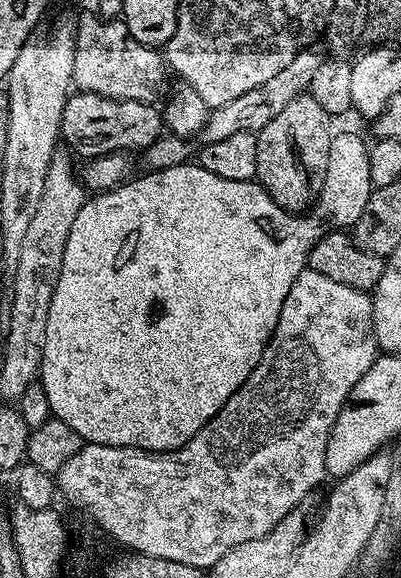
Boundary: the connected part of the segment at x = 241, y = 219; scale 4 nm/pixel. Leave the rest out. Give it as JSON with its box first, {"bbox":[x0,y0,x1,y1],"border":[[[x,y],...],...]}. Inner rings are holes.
{"bbox":[39,130,375,452],"border":[[[341,130],[339,132],[336,131],[331,140],[331,152],[329,153],[329,163],[327,164],[327,180],[323,184],[321,195],[318,196],[311,209],[300,216],[296,216],[279,204],[275,204],[273,197],[264,190],[260,182],[256,180],[251,182],[223,180],[223,176],[215,176],[215,172],[207,172],[207,168],[203,168],[200,164],[186,164],[163,168],[162,170],[141,172],[138,178],[136,176],[130,177],[113,190],[97,192],[92,196],[86,197],[83,208],[79,208],[79,216],[75,216],[75,224],[71,224],[71,236],[67,236],[67,248],[63,252],[63,268],[59,272],[59,284],[55,284],[55,296],[51,296],[51,308],[47,312],[47,332],[45,333],[45,343],[41,353],[39,384],[43,388],[43,392],[47,392],[47,404],[49,405],[50,415],[63,420],[63,424],[68,424],[70,428],[75,428],[75,432],[79,432],[82,443],[85,444],[94,442],[104,446],[130,446],[131,448],[139,448],[140,450],[148,450],[150,452],[168,452],[170,450],[178,450],[180,446],[186,446],[217,415],[219,408],[223,408],[223,404],[227,404],[227,400],[231,400],[231,396],[245,383],[247,376],[251,376],[251,372],[255,372],[255,368],[259,364],[259,360],[263,356],[263,352],[279,324],[279,312],[283,312],[283,300],[287,300],[287,292],[291,292],[291,284],[295,284],[295,280],[309,265],[310,245],[316,242],[320,235],[348,231],[357,223],[359,216],[363,216],[363,212],[367,208],[367,200],[371,200],[374,189],[375,187],[371,180],[371,164],[369,163],[369,146],[367,142],[364,142],[359,135],[352,134],[349,130]]]}

